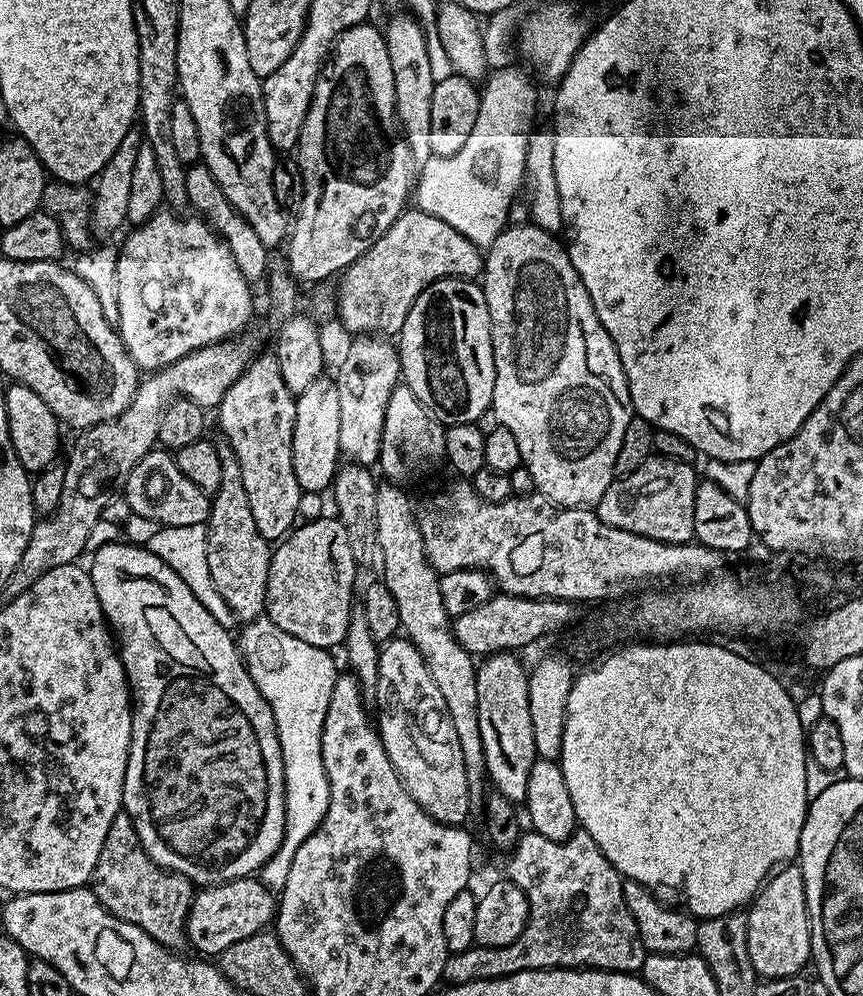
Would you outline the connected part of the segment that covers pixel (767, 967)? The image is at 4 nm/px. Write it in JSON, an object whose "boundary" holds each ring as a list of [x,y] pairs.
{"boundary":[[[784,866],[773,871],[751,901],[746,915],[750,962],[757,977],[777,980],[805,971],[804,963],[807,965],[812,955],[812,926],[808,922],[804,875],[798,866]]]}

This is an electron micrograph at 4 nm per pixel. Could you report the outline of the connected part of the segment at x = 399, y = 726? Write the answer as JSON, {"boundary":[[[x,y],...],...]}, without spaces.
{"boundary":[[[393,638],[380,648],[378,662],[378,682],[374,693],[376,708],[380,711],[378,727],[380,740],[384,744],[386,754],[404,784],[404,789],[418,802],[420,809],[430,814],[439,824],[460,826],[468,816],[468,779],[466,766],[462,758],[462,746],[458,746],[458,734],[454,734],[454,722],[450,722],[450,710],[446,710],[446,702],[438,686],[434,686],[434,678],[430,678],[430,670],[426,670],[426,662],[422,654],[407,638]]]}

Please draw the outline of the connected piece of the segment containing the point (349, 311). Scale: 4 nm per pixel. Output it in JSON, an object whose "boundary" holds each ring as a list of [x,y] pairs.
{"boundary":[[[417,206],[409,207],[401,212],[399,218],[366,250],[354,263],[342,273],[344,281],[340,284],[340,293],[334,299],[338,309],[338,319],[345,330],[351,334],[396,334],[406,322],[406,314],[410,314],[410,306],[430,286],[439,280],[449,278],[476,278],[483,273],[485,253],[465,234],[459,233],[454,226],[444,222],[442,218],[432,217]]]}

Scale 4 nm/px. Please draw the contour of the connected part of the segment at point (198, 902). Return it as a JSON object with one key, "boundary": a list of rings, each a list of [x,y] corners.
{"boundary":[[[245,878],[225,884],[209,884],[192,897],[186,929],[187,943],[193,944],[201,957],[219,957],[226,946],[234,946],[234,942],[242,942],[242,938],[265,931],[273,923],[277,911],[277,897],[263,879]]]}

